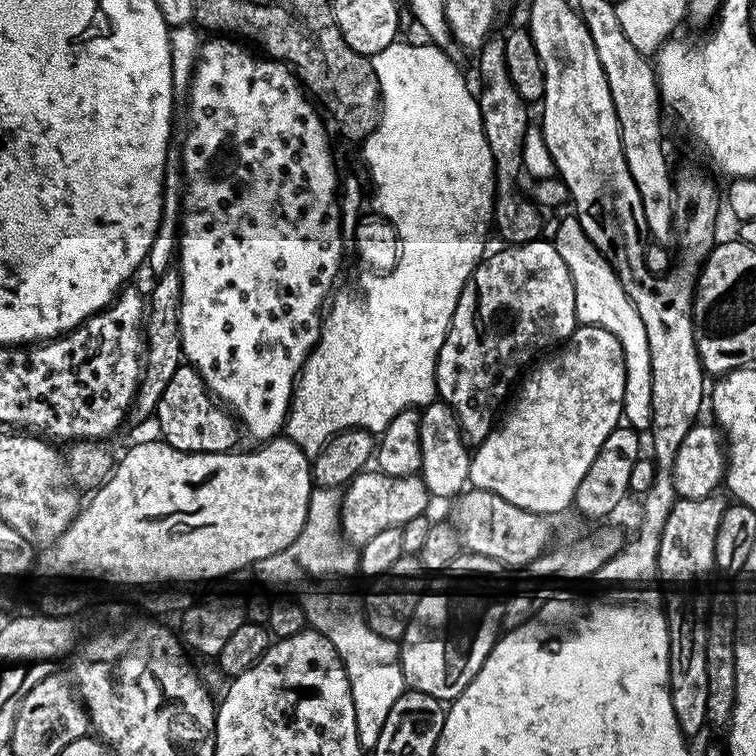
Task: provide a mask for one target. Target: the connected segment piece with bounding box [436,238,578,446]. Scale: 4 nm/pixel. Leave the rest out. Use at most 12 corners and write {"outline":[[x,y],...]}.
{"outline":[[541,238],[485,255],[436,359],[465,441],[578,326]]}

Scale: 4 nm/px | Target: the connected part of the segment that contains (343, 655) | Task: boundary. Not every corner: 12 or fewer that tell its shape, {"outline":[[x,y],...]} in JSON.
{"outline":[[313,487],[294,542],[254,566],[347,672],[370,752],[407,689],[400,645],[334,578],[356,576],[343,491]]}

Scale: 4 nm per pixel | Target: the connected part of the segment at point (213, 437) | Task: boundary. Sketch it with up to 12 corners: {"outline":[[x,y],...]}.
{"outline":[[187,362],[156,403],[174,450],[237,447],[235,415]]}

